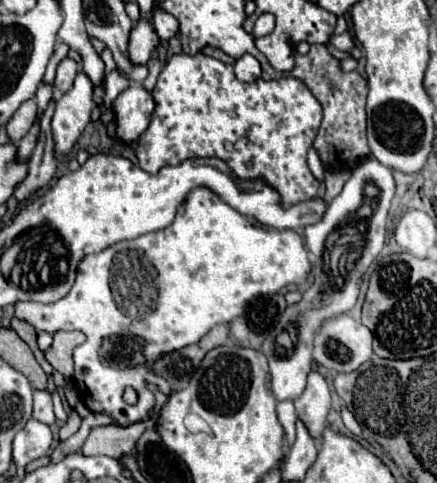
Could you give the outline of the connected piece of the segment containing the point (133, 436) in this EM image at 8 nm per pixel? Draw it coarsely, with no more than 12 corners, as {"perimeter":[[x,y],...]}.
{"perimeter":[[158,394],[152,418],[92,428],[84,456],[132,454],[146,428],[156,426],[166,396]]}

